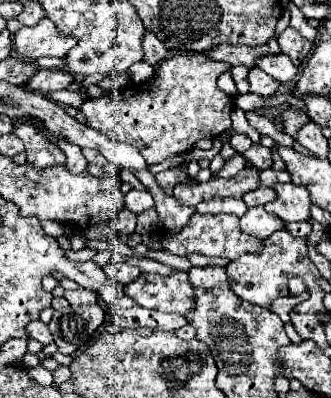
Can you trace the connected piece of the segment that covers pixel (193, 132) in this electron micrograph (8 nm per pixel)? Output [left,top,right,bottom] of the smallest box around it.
[80,52,234,164]

